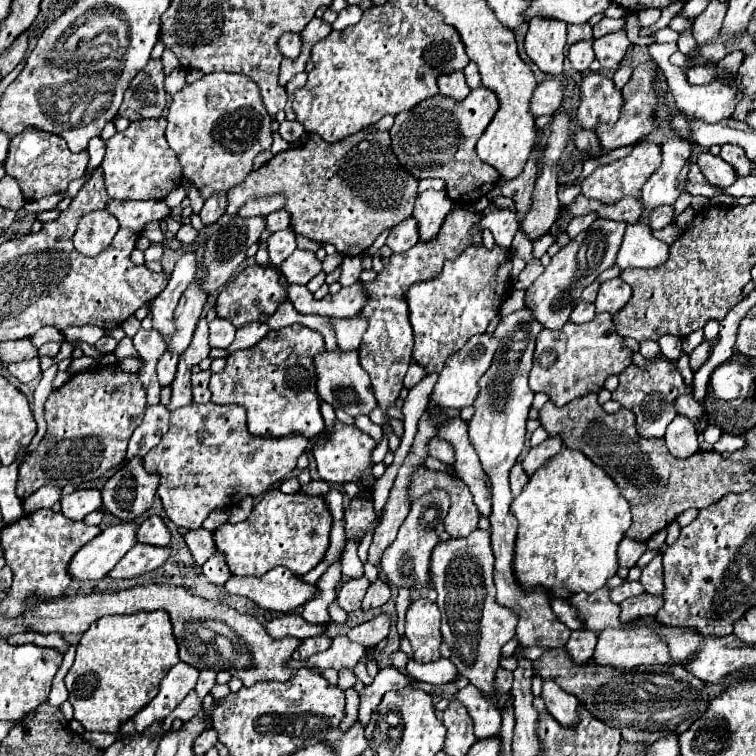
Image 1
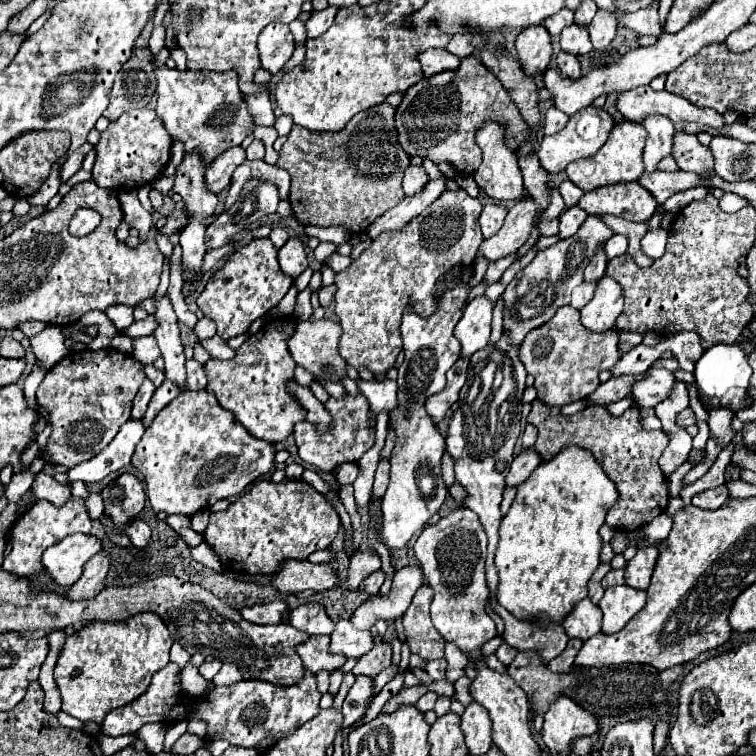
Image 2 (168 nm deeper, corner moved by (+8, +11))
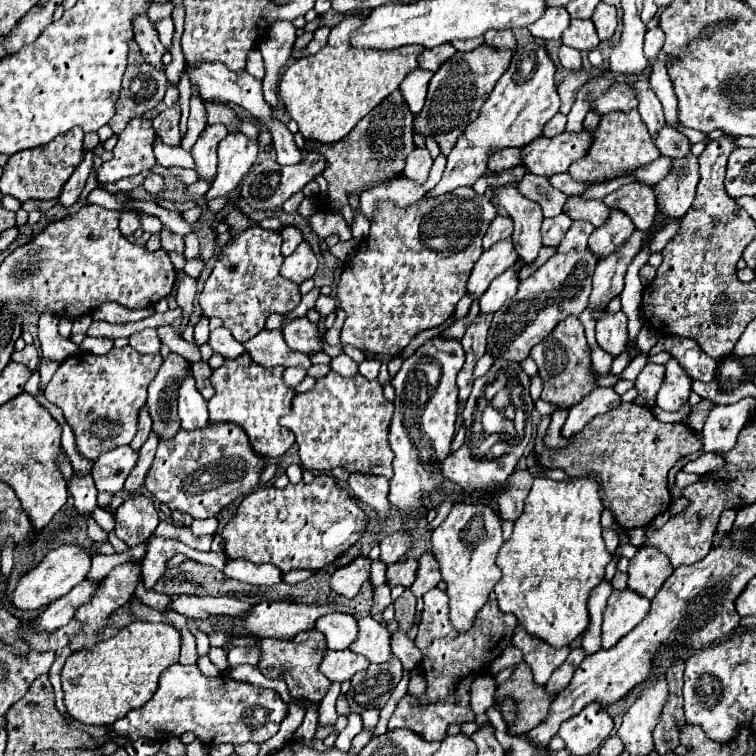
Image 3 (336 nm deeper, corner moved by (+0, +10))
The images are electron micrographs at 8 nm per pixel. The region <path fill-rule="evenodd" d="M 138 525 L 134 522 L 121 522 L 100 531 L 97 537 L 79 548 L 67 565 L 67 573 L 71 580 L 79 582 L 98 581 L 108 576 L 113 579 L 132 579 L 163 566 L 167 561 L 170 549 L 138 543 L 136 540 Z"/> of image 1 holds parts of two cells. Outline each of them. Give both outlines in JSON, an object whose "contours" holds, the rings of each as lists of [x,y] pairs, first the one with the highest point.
{"contours":[[[[121,522],[100,531],[69,560],[67,573],[70,579],[89,582],[108,576],[130,547],[138,542],[136,531],[138,525],[134,522]]],[[[136,543],[130,547],[119,563],[109,571],[108,577],[113,579],[132,579],[163,566],[170,554],[166,547],[155,547]]]]}

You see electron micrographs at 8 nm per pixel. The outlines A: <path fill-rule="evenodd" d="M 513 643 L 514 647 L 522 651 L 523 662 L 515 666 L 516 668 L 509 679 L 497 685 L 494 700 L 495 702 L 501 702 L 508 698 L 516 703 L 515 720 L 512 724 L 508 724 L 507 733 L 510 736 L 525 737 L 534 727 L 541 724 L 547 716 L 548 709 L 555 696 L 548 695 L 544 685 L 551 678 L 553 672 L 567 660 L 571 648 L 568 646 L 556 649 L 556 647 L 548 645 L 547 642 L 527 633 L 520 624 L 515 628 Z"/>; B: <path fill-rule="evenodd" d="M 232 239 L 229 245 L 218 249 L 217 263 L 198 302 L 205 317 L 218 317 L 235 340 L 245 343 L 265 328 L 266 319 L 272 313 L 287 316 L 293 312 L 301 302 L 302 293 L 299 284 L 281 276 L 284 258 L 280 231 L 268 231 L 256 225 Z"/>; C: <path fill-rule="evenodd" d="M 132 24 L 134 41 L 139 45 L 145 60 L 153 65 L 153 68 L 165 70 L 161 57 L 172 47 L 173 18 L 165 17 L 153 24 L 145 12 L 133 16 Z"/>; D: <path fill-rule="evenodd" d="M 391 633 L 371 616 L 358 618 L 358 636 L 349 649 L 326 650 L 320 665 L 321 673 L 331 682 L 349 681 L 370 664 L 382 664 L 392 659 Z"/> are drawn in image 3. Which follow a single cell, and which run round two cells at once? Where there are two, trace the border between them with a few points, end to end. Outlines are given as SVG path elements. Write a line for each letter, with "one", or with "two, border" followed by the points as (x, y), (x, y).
A: two, border (523, 662), (529, 667), (532, 680), (536, 684), (543, 686)
B: one
C: two, border (156, 24), (155, 28), (159, 42), (167, 50)
D: two, border (348, 649), (364, 656), (370, 663)

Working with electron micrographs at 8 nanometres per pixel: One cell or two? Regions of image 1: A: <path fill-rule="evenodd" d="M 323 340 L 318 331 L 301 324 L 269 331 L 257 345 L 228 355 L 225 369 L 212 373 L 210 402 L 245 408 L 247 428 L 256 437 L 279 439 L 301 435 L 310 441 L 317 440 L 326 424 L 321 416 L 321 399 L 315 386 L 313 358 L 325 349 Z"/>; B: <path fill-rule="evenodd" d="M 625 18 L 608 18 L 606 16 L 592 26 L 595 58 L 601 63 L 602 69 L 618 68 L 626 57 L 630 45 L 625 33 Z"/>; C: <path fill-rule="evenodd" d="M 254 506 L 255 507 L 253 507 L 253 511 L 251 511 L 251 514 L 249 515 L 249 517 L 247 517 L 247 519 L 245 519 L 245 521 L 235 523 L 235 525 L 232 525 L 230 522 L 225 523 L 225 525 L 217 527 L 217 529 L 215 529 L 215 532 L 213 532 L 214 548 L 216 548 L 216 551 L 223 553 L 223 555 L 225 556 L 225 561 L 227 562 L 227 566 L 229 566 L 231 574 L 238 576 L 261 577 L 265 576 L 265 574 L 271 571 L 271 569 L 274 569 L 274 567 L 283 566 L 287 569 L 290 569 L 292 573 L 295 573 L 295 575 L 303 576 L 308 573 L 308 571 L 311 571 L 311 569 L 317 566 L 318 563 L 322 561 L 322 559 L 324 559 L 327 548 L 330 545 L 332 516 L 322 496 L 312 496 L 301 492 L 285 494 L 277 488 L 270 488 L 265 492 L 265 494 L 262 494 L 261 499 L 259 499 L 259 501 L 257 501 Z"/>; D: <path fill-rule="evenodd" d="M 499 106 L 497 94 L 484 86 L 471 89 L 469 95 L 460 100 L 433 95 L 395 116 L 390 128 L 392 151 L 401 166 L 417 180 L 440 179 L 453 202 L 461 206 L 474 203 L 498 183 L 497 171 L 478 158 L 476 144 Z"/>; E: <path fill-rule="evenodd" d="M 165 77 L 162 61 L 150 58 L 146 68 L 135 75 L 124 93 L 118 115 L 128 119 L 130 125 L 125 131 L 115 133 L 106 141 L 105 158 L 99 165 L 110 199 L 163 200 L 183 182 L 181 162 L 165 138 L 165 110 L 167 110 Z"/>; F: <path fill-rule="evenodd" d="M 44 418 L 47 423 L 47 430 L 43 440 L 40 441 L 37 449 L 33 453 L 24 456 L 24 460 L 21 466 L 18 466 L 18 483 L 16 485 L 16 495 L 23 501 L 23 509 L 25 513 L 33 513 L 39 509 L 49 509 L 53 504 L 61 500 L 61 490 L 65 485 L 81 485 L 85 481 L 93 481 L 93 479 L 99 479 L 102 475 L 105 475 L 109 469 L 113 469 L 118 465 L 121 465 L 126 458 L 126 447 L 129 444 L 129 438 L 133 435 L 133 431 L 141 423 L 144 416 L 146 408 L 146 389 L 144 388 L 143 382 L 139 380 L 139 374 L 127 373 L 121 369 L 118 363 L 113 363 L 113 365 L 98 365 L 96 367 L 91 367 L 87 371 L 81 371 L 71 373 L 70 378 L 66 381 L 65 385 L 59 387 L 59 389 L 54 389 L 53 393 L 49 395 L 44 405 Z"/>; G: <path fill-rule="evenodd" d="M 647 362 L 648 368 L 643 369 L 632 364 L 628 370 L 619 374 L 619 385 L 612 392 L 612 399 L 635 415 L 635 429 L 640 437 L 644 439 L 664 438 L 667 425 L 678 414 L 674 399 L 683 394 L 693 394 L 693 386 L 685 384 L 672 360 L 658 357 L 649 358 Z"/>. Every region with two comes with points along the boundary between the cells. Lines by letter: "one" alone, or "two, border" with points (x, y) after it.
A: one
B: two, border (623, 28), (609, 31), (594, 39)
C: one
D: one
E: two, border (164, 115), (147, 118), (130, 122)
F: two, border (62, 487), (57, 484), (45, 484), (22, 500)
G: one

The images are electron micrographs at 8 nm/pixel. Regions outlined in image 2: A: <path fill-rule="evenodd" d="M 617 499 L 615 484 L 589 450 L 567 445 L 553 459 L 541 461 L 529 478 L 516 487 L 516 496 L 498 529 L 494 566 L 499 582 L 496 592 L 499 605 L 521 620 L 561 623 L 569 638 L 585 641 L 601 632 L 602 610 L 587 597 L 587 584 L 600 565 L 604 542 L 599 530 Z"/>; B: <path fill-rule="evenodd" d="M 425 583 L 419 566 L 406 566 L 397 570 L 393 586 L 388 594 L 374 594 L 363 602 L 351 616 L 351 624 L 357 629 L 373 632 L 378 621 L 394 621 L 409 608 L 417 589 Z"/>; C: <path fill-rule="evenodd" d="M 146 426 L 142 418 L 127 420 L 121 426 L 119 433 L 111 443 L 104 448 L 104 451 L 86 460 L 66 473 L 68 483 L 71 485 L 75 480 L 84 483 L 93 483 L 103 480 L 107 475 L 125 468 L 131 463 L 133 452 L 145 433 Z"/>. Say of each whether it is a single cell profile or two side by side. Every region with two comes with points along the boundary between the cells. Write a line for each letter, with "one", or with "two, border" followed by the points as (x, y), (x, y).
A: two, border (586, 597), (581, 599), (560, 622)
B: one
C: one

